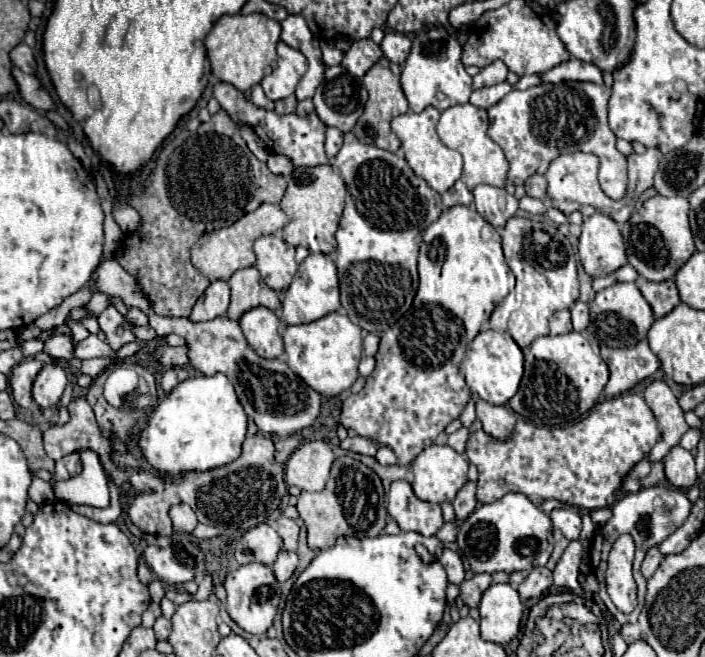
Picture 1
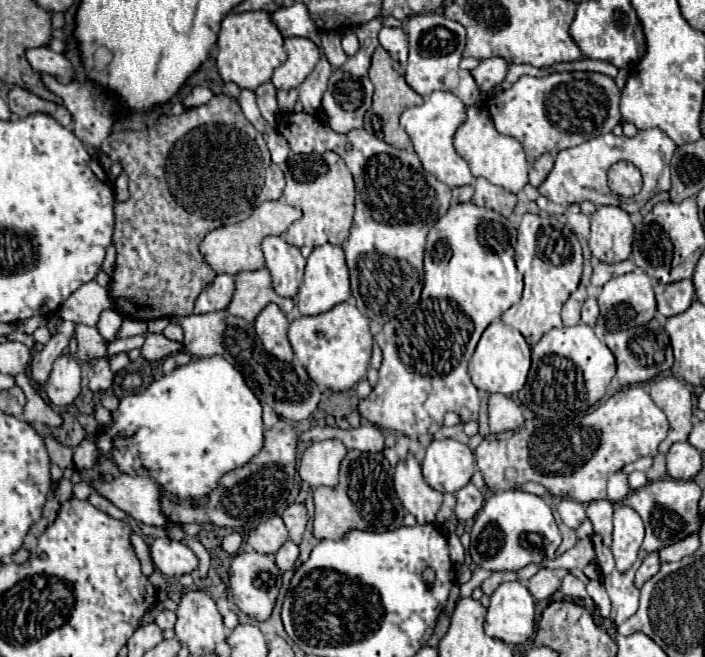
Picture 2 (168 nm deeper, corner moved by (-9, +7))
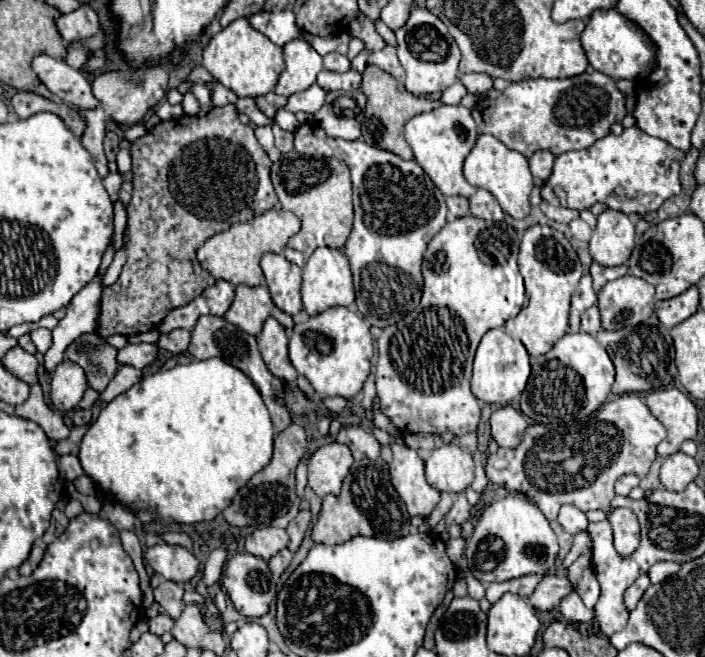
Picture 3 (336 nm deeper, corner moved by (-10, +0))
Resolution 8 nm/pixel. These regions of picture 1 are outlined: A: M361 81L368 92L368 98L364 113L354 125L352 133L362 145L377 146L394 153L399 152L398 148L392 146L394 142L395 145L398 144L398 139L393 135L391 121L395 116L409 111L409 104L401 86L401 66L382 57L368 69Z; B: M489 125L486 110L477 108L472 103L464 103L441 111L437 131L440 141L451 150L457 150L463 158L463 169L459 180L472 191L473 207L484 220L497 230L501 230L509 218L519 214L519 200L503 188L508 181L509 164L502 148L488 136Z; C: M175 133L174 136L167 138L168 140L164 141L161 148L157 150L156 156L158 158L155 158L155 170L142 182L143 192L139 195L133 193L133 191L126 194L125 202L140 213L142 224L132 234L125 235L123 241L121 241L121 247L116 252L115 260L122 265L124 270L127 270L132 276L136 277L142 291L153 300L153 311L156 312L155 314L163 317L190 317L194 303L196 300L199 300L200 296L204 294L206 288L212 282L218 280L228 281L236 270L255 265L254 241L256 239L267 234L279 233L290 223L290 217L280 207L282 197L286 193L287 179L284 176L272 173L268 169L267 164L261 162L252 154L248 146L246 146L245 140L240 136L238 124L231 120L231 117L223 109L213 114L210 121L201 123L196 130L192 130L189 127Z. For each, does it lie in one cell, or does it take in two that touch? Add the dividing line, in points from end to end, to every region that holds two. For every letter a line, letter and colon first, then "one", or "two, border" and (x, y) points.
A: one
B: two, border (502, 187), (482, 183), (470, 190)
C: two, border (279, 205), (261, 203), (231, 224), (207, 230), (193, 244), (190, 260), (211, 282)

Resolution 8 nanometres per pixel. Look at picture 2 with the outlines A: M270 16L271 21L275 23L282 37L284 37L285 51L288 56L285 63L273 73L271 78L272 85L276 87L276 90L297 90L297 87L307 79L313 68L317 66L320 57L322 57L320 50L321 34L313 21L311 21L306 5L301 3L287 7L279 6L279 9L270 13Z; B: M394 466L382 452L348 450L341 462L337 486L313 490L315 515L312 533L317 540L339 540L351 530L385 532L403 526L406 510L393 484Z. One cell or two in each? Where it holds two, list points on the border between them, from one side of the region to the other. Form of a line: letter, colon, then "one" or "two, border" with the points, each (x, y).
A: two, border (284, 38), (289, 36), (305, 36), (319, 46)
B: one

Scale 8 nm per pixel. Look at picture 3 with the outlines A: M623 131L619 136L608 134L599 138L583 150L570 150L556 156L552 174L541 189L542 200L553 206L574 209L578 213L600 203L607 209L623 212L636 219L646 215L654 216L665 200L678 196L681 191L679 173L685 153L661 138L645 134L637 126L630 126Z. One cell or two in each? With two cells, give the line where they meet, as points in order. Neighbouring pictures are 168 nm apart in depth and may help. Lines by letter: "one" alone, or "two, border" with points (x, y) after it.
A: one

